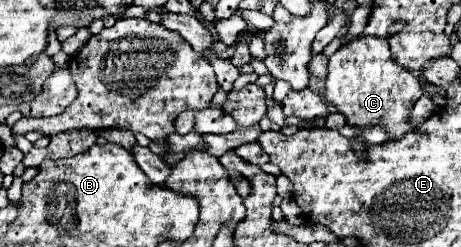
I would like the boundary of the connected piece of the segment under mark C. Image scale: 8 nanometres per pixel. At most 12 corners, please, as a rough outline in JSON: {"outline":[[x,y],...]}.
{"outline":[[356,36],[328,60],[324,96],[352,126],[394,140],[424,94],[386,40]]}

